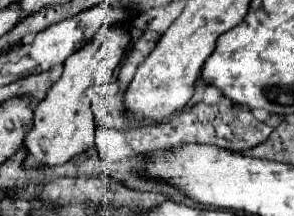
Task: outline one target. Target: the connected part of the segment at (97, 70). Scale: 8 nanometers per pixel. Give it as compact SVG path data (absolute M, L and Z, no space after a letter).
M105 27L89 41L89 45L81 47L65 61L61 79L49 89L45 101L41 101L33 113L35 127L25 137L25 145L29 151L25 165L61 165L95 143L95 119L91 111L91 99L95 97L95 91L99 87L111 83L113 71L119 65L129 43L131 37L125 29Z

